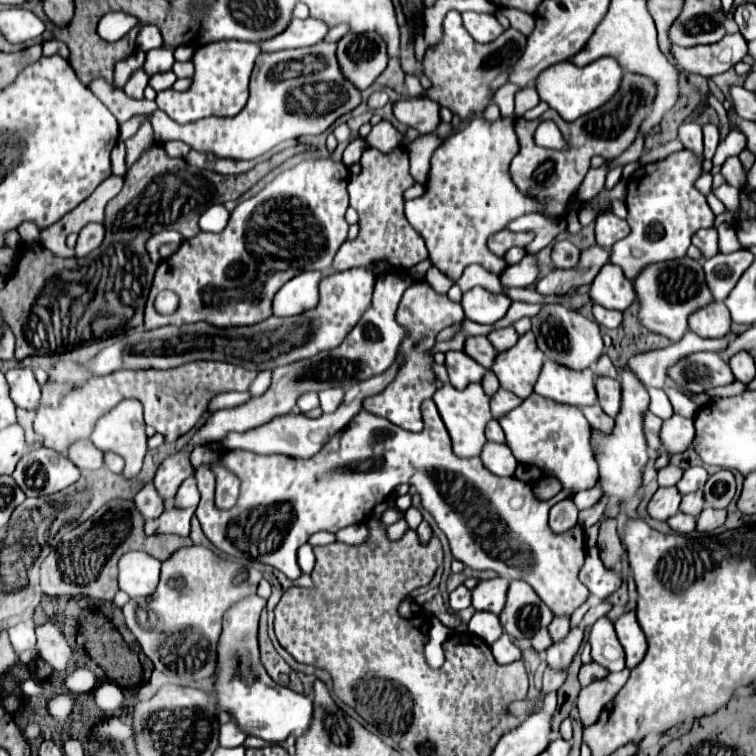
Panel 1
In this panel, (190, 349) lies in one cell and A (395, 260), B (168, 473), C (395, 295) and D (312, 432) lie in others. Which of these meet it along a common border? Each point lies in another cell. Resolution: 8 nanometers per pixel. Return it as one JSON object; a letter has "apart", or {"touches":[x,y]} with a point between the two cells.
{"A":{"touches":[348,268]},"B":"apart","C":{"touches":[341,341]},"D":"apart"}

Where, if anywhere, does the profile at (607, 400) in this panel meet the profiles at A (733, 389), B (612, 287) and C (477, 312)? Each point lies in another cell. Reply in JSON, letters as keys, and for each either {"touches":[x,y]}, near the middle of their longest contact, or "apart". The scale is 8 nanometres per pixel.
{"A":"apart","B":"apart","C":"apart"}

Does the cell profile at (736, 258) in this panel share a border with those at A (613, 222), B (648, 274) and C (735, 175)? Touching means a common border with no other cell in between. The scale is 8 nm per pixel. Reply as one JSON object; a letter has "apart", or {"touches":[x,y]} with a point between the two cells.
{"A":"apart","B":{"touches":[706,282]},"C":"apart"}

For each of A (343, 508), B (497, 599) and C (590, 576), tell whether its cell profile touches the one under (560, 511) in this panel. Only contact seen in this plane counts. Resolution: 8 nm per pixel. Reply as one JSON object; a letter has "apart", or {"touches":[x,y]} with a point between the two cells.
{"A":{"touches":[548,520]},"B":"apart","C":"apart"}

